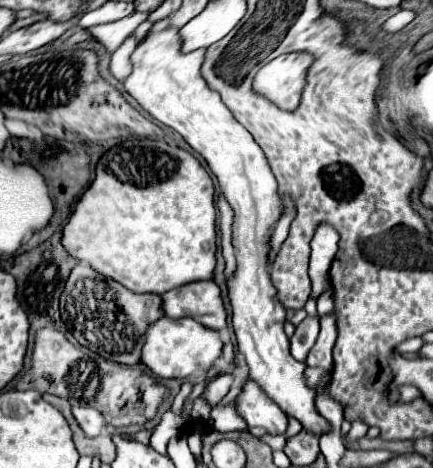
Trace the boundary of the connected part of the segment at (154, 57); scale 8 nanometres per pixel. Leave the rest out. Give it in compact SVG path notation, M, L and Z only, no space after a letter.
M174 28L156 30L134 50L132 54L132 74L126 78L124 88L126 92L146 110L150 112L158 122L174 128L182 138L208 162L212 174L218 178L222 192L226 194L232 210L234 210L234 224L232 224L232 244L236 246L236 274L230 280L230 304L234 310L234 332L238 340L238 350L244 354L244 360L250 368L250 380L256 382L266 396L270 396L272 402L276 402L286 416L296 418L304 430L314 434L328 434L330 422L318 414L314 408L314 390L306 384L304 370L306 364L292 358L288 348L288 336L284 334L284 320L286 310L276 298L276 288L270 282L270 262L268 262L268 240L272 234L274 224L278 222L282 208L276 194L276 178L262 154L262 150L256 146L254 138L248 134L248 130L230 114L230 110L222 104L216 92L208 88L204 78L200 76L200 68L204 62L206 50L194 50L190 54L180 52L180 36Z

